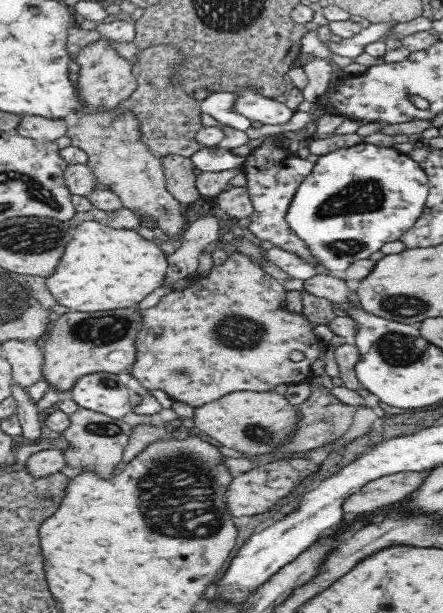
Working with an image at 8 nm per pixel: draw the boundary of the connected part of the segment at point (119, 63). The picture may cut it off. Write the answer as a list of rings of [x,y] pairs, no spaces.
[[[101,35],[98,40],[86,44],[78,53],[75,63],[80,67],[77,89],[86,108],[84,114],[99,108],[117,108],[122,101],[129,99],[138,88],[138,83],[130,62],[120,56],[113,41]]]

